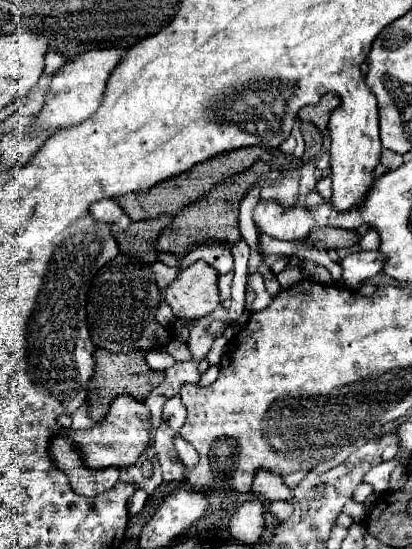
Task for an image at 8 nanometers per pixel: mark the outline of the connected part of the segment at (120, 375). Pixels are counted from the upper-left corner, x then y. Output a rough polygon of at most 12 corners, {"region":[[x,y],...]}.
{"region":[[94,351],[88,415],[102,421],[116,395],[144,401],[164,381],[144,351]]}

